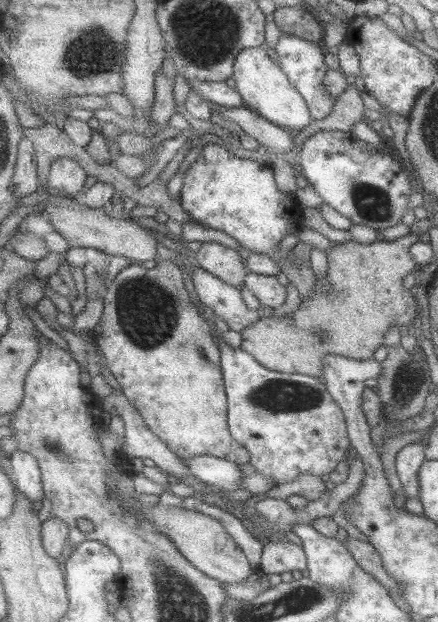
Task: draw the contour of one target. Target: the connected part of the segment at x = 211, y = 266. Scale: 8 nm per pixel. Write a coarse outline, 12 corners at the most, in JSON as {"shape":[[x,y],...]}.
{"shape":[[204,242],[194,256],[204,271],[238,289],[249,270],[238,250]]}

